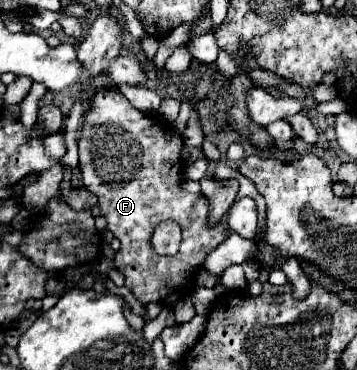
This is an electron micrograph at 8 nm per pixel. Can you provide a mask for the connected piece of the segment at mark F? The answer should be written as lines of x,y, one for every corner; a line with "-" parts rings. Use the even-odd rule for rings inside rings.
102,85
96,87
92,105
84,115
84,125
78,137
82,181
84,181
84,187
98,197
100,215
106,219
106,225
114,233
114,237
122,243
122,249
114,257
114,263
124,273
126,287
144,305
166,301
170,295
176,295
176,293
180,293
178,295
180,299
186,297
192,289
194,269
198,271
206,255
226,239
226,229
222,223
218,223
216,227
208,227
208,201
200,195
184,191
178,183
184,167
180,159
182,145
184,145
182,139
174,131
170,131
168,125
164,129
164,125
154,121
150,115
136,111
116,87
102,87
-
166,219
174,219
182,229
180,253
174,257
158,255
156,251
152,251
152,243
150,243
156,225

